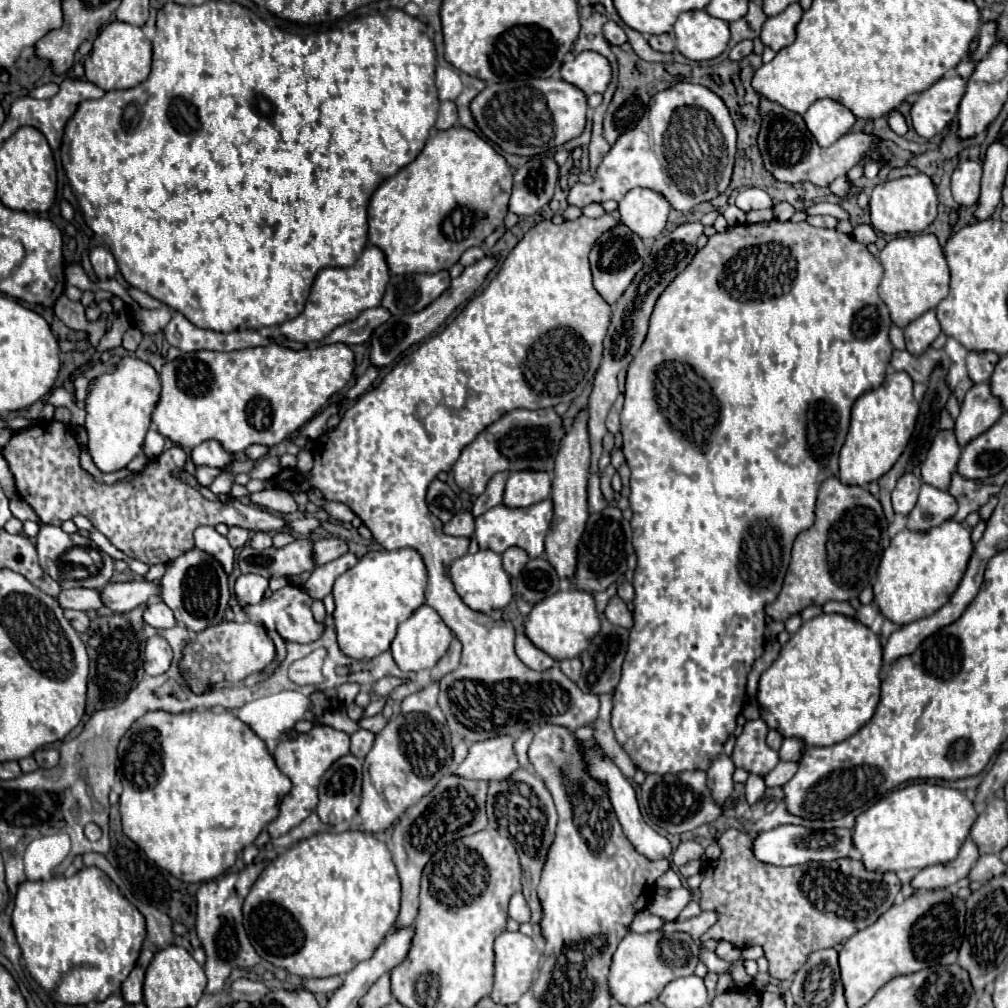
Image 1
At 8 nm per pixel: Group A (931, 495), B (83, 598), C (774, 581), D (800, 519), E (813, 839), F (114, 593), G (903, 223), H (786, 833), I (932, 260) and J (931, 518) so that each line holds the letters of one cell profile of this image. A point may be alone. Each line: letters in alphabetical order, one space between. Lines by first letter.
A J
B
C D
E H
F
G
I

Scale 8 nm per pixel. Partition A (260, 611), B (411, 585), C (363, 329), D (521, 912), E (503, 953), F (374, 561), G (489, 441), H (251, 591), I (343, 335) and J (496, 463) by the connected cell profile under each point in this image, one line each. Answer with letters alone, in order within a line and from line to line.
A
B F
C I
D
E
G J
H

